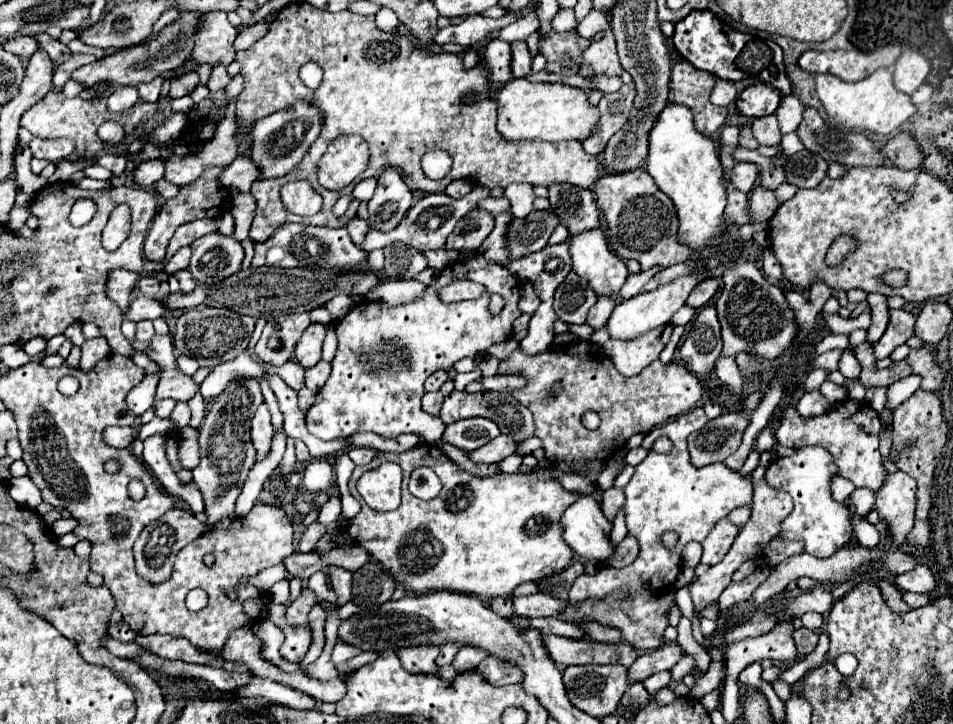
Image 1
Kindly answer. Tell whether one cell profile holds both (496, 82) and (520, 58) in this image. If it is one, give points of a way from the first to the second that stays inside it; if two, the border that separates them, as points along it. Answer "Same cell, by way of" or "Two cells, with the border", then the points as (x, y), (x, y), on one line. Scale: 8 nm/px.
Two cells, with the border (510, 43), (511, 63), (509, 64), (509, 68), (511, 69), (512, 79)

